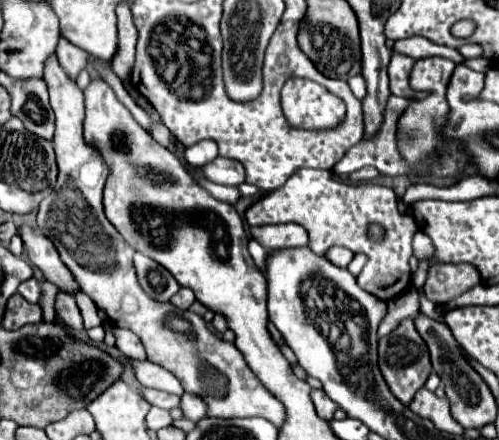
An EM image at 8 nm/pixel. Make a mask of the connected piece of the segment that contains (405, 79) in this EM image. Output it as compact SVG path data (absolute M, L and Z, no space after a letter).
M393 53L391 63L389 63L389 89L393 95L399 97L407 97L413 91L409 91L409 71L413 67L415 59L401 55L401 53Z

